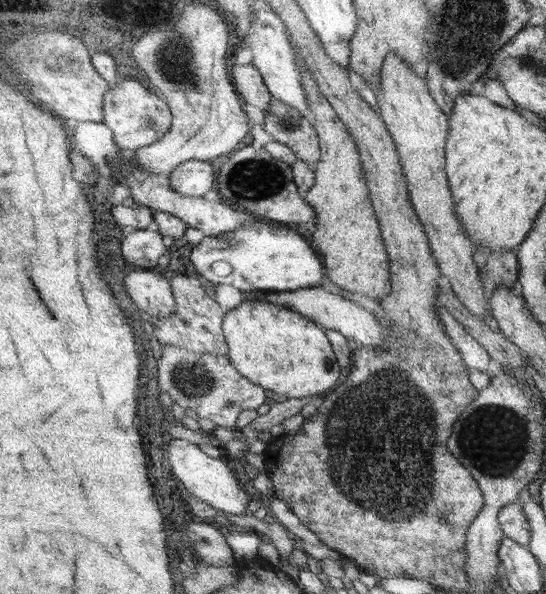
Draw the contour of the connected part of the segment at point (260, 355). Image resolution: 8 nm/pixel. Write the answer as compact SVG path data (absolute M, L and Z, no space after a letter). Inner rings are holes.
M258 299L246 300L226 313L223 329L229 359L242 376L266 390L288 399L303 399L330 392L342 381L341 366L327 329L291 308Z

